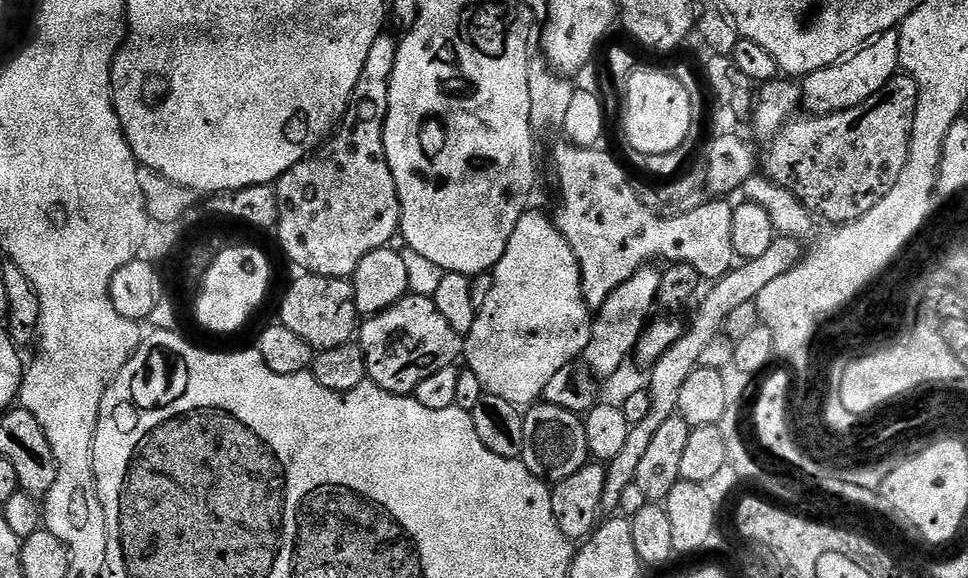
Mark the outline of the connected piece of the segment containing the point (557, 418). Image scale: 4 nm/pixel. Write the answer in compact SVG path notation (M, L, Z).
M537 403L523 413L524 465L540 480L559 482L578 474L589 463L586 426L577 413L553 404Z

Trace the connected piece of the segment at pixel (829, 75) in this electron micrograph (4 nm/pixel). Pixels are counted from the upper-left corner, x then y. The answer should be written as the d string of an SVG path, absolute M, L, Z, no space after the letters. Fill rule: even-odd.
M895 31L884 32L855 54L843 59L838 64L831 64L817 72L803 77L801 103L811 115L828 115L844 112L861 105L881 92L897 75L900 68L900 38Z

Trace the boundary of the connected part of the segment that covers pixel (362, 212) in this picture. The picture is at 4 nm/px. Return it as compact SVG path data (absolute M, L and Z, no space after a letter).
M381 34L374 42L374 46L370 46L370 54L366 54L366 66L362 70L362 78L358 78L358 86L352 95L352 102L348 105L347 110L344 111L344 118L335 129L331 139L323 146L317 148L307 158L299 160L293 168L286 170L286 174L282 174L274 185L276 201L278 202L274 233L276 232L277 238L280 239L280 248L300 267L300 270L314 276L329 276L339 280L352 277L358 270L358 262L362 262L362 258L366 258L366 254L370 254L379 248L389 247L393 243L392 239L397 239L400 231L400 203L398 202L396 187L394 186L394 174L386 162L386 154L384 153L384 123L386 122L388 103L390 102L390 78L394 74L396 46L398 43L397 37L394 38L388 35Z

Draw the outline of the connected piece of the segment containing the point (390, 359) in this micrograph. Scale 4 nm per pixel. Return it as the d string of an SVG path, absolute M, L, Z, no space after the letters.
M411 294L392 304L385 312L379 312L376 316L369 316L359 325L358 343L364 352L364 361L368 371L367 379L377 384L382 390L392 392L396 396L406 396L415 393L417 386L426 382L430 374L438 374L438 370L451 368L462 356L462 336L455 332L442 318L438 306L431 296L413 296Z

